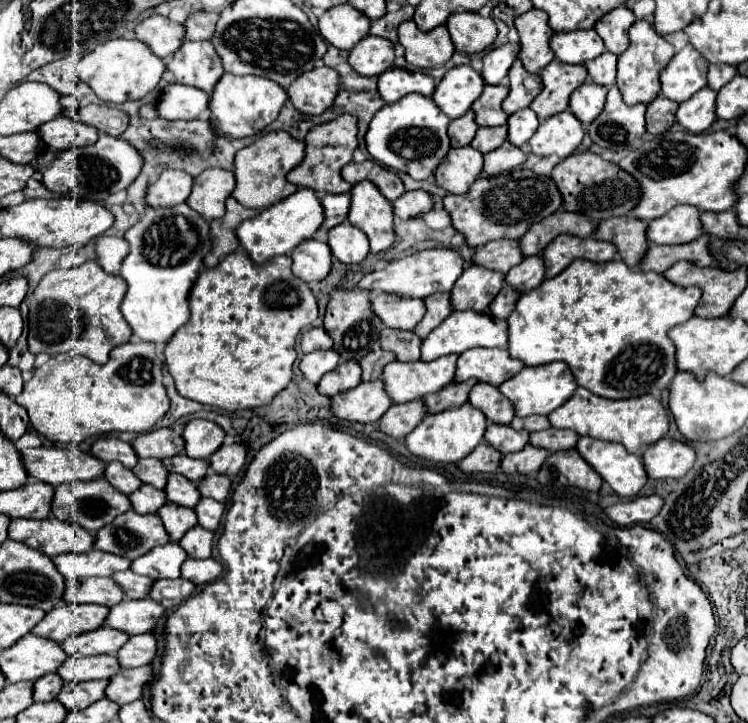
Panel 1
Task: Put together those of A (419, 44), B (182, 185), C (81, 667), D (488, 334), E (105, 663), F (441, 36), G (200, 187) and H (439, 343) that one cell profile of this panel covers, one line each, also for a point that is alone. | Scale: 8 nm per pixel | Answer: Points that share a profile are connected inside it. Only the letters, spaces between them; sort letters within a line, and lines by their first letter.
A F
B
C E
D H
G

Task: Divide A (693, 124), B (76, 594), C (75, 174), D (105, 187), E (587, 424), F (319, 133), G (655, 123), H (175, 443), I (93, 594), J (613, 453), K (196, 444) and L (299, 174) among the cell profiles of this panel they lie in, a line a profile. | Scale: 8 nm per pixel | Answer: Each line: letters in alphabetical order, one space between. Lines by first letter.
A
B I
C D
E
F L
G
H
J
K

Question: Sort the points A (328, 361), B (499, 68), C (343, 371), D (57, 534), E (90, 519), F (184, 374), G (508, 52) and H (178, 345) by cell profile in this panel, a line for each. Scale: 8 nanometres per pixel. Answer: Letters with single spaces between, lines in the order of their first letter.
A
B G
C
D
E
F H

